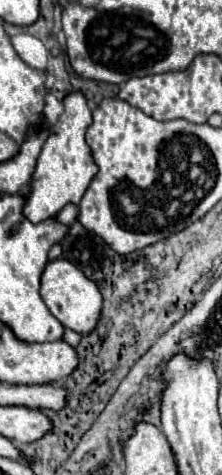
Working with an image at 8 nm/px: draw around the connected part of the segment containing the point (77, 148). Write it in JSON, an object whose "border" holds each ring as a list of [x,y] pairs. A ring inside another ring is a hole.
{"border":[[[82,92],[68,94],[64,98],[64,114],[54,124],[54,130],[52,130],[50,138],[46,140],[42,154],[38,156],[36,172],[32,176],[32,190],[26,194],[24,216],[30,222],[38,224],[50,216],[56,216],[66,204],[80,202],[82,194],[86,192],[86,186],[98,172],[96,162],[90,156],[90,148],[84,140],[84,134],[90,124],[92,124],[92,114],[90,114],[84,94]]]}

